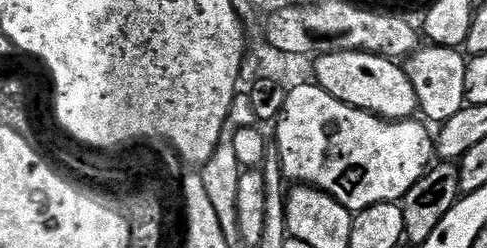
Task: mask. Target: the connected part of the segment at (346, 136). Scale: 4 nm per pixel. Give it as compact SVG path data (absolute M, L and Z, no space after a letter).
M295 84L288 89L285 108L279 113L274 127L273 141L279 146L284 179L291 181L292 178L292 183L315 187L352 212L373 204L402 200L409 188L413 188L413 184L427 173L436 157L432 131L430 134L426 130L428 127L419 120L388 120L366 114L329 96L329 92L317 84L310 85Z

